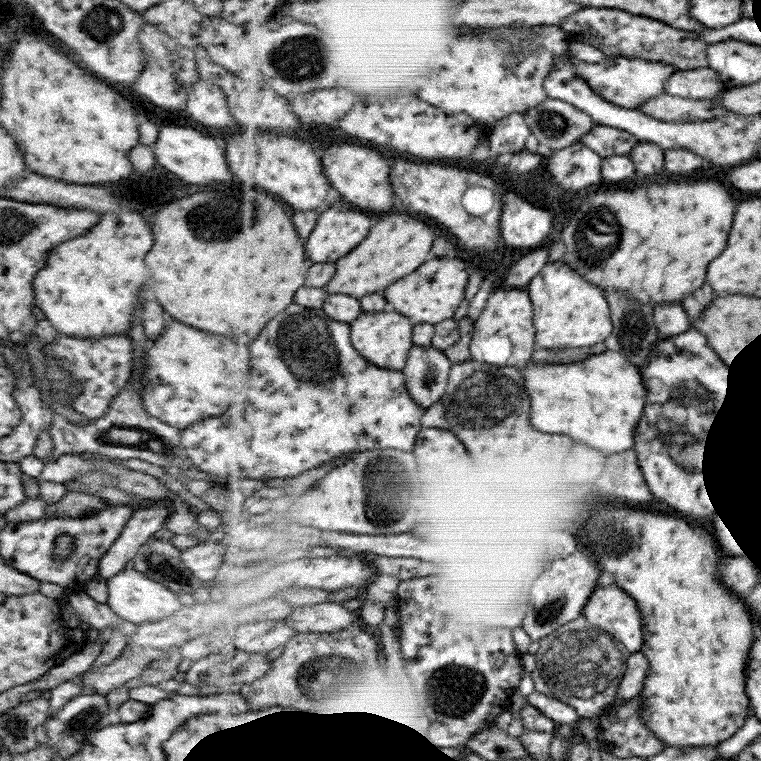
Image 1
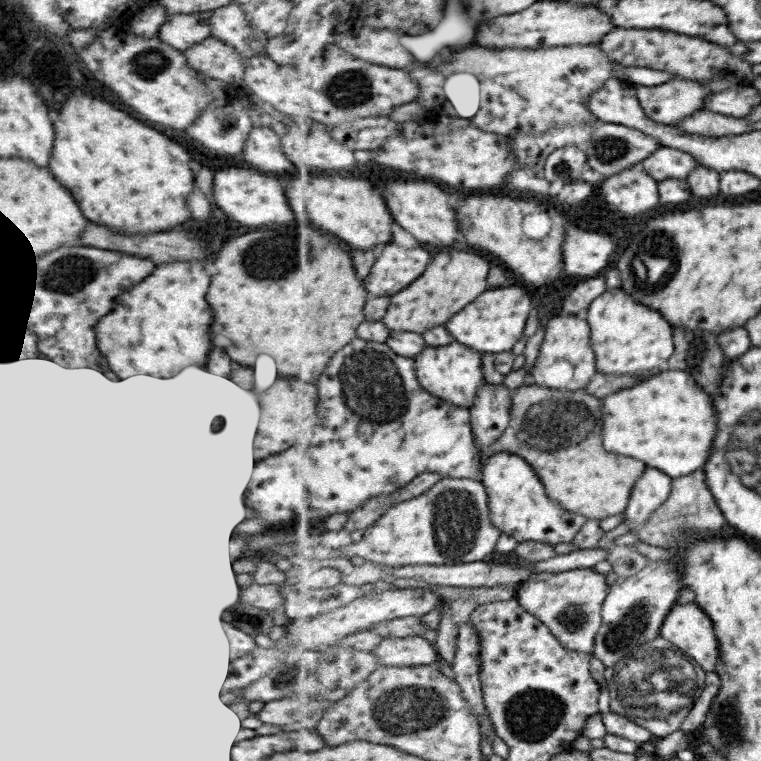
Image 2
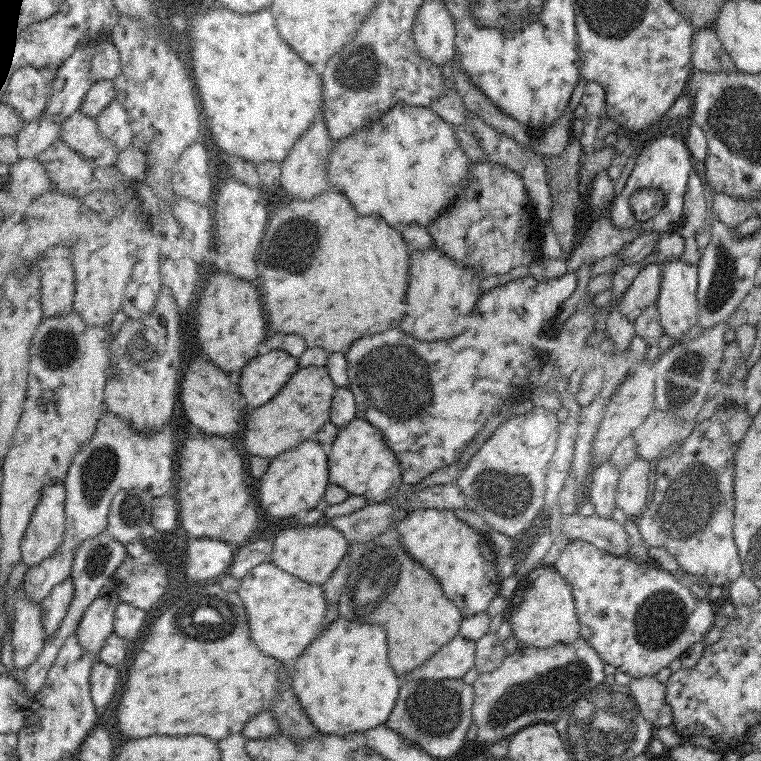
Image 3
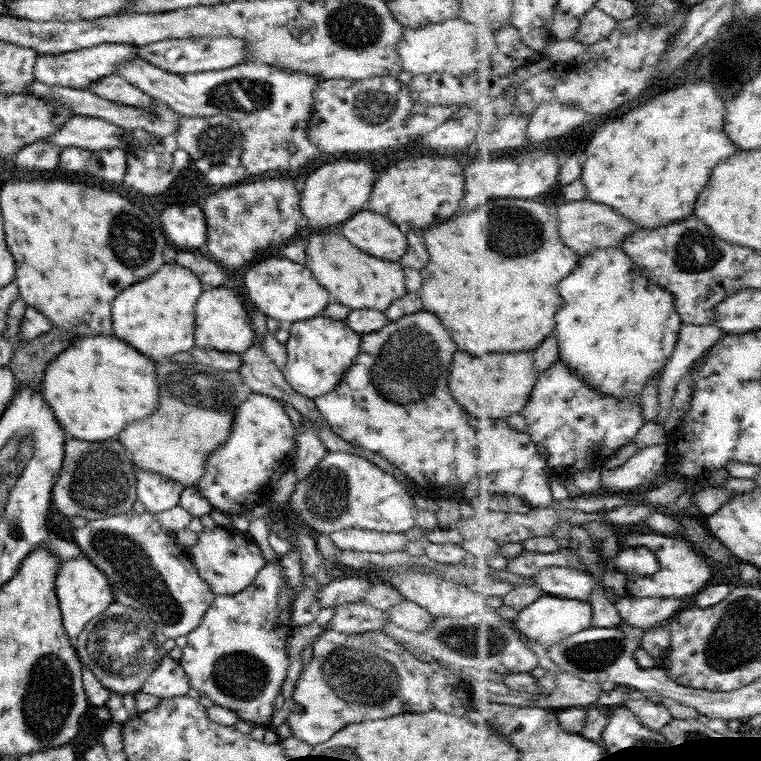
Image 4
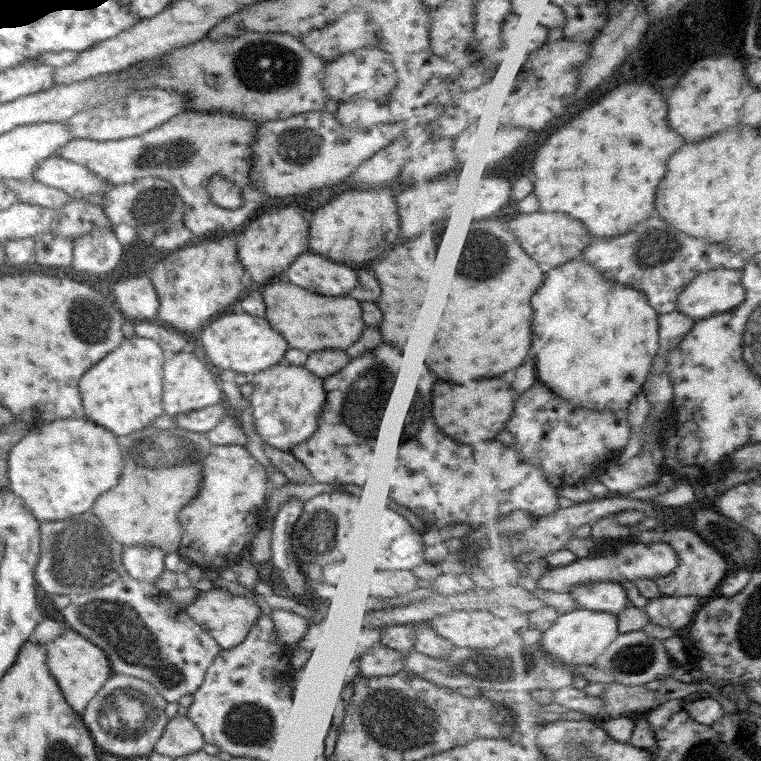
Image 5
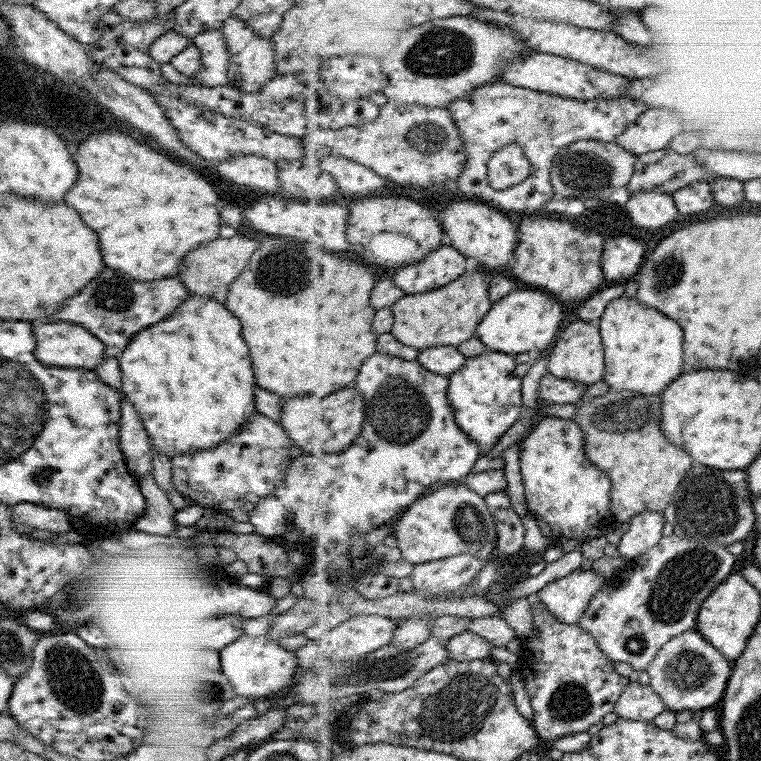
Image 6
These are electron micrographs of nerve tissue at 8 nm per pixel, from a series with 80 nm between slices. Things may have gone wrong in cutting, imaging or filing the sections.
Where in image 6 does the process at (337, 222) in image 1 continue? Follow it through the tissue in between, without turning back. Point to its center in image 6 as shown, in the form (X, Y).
(442, 266)

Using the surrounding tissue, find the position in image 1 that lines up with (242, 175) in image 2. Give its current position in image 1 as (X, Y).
(189, 137)

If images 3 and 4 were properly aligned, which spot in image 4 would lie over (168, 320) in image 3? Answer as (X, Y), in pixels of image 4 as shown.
(411, 126)

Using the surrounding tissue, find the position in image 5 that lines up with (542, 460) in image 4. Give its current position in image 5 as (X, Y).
(543, 473)

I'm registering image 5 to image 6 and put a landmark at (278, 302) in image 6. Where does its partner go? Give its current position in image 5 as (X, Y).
(490, 287)

